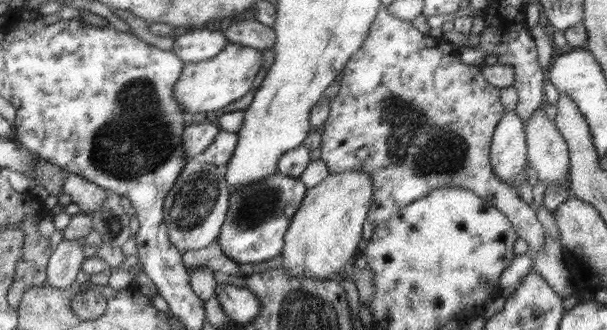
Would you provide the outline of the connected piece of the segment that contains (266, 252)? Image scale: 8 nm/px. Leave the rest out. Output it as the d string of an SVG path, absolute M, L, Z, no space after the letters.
M276 172L268 179L232 193L229 212L217 239L222 253L238 264L259 264L279 256L285 248L286 232L298 208L301 208L306 192L308 186L300 178Z

